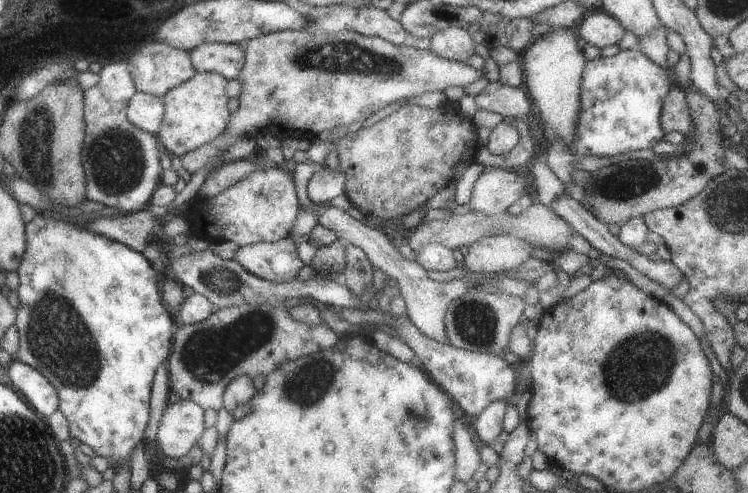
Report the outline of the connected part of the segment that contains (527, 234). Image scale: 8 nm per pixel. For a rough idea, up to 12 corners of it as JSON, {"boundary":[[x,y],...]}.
{"boundary":[[549,207],[469,212],[419,222],[404,234],[448,249],[487,235],[509,235],[533,248],[568,250],[572,228]]}

